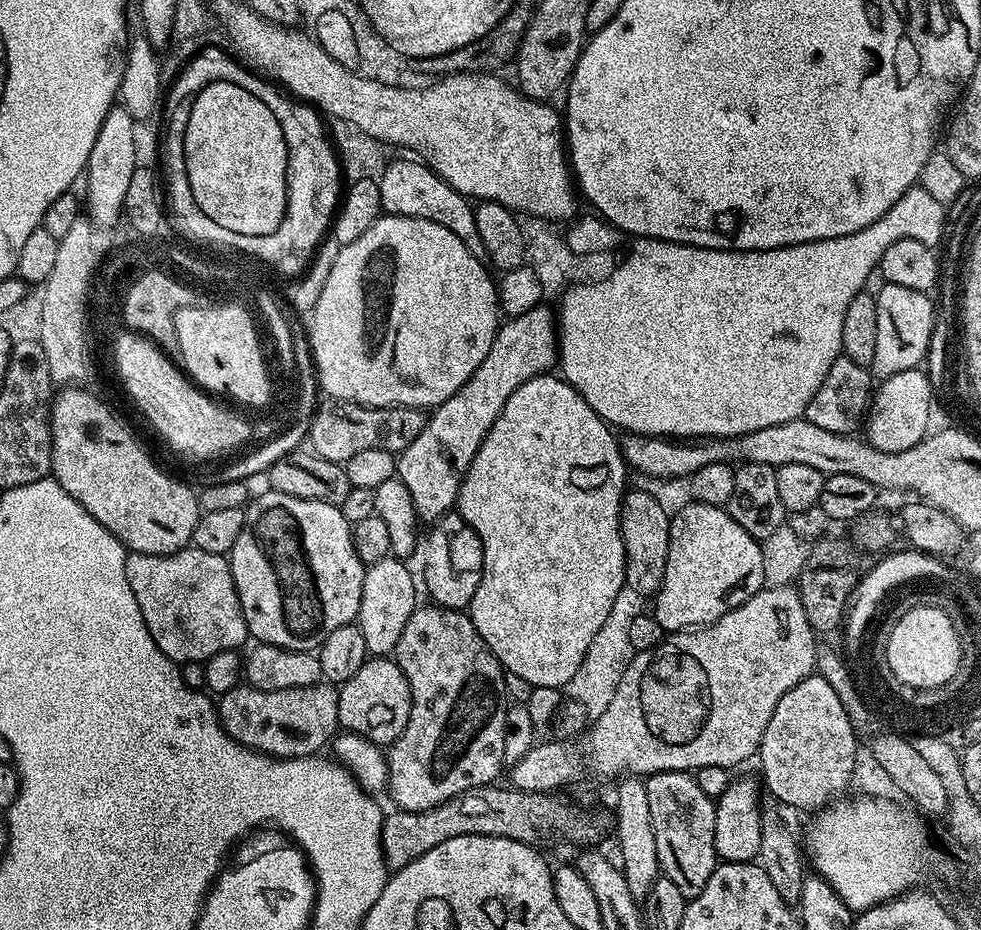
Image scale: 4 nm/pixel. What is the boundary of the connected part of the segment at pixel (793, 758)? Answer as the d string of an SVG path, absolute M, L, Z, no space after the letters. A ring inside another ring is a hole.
M818 674L808 676L802 682L798 682L798 686L782 694L778 706L774 706L774 718L770 718L766 734L762 734L758 761L760 760L760 768L764 771L763 787L767 795L769 792L774 799L781 800L792 808L819 810L837 799L847 784L853 783L857 745L858 737L852 729L850 718L838 694L834 694L834 686L830 686L830 682L826 682L826 678Z

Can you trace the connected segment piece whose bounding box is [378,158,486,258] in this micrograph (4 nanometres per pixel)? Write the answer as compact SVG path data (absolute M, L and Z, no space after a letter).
M408 158L412 160L392 160L384 168L384 173L378 176L380 185L380 206L381 209L389 216L409 216L410 218L426 218L430 222L438 222L438 226L446 226L446 230L450 230L450 234L458 234L458 238L462 238L462 242L466 242L466 246L478 257L486 257L486 246L482 246L482 238L478 234L478 226L476 225L476 213L474 204L469 197L462 195L458 190L454 190L454 186L450 186L427 164L416 158Z

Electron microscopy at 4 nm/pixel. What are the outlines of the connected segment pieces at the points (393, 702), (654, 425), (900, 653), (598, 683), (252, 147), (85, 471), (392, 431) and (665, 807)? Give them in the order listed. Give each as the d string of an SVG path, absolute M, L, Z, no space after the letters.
M369 658L346 683L339 685L340 697L338 698L338 718L340 728L345 733L360 735L364 739L379 746L391 746L395 740L406 730L406 722L410 718L410 706L412 705L412 691L406 682L406 674L397 666L392 658Z
M914 186L906 194L902 194L902 198L898 198L898 202L894 202L894 206L890 206L890 210L886 210L886 214L882 214L882 218L878 218L878 222L874 222L870 226L866 226L854 234L846 234L842 238L826 238L818 242L806 242L805 244L795 244L794 246L775 248L774 250L758 250L757 252L727 252L726 250L718 250L717 248L695 248L689 244L671 244L665 240L650 240L647 238L633 239L631 241L632 253L630 253L625 260L621 259L619 263L617 263L614 274L610 274L610 278L606 278L602 282L594 282L593 284L571 285L571 287L561 295L565 296L560 300L560 312L558 308L559 375L568 381L568 385L570 385L571 388L578 390L582 394L582 398L586 398L588 405L603 418L605 424L616 430L625 428L623 430L625 433L634 436L658 436L661 438L739 438L751 432L766 430L766 426L778 426L782 422L799 420L807 413L808 407L810 406L810 398L814 398L814 394L818 394L818 386L822 386L822 381L826 379L826 374L830 374L830 366L834 366L834 362L844 351L844 347L842 346L842 321L846 319L846 306L850 306L850 298L854 298L859 292L864 291L866 274L877 271L882 254L886 254L886 249L888 249L893 242L898 242L902 238L914 238L918 242L922 242L926 246L935 249L946 236L946 215L944 216L944 212L946 212L945 205L939 204L930 194L926 194L924 188Z
M922 605L909 611L894 628L891 646L886 646L888 656L892 656L894 674L906 684L916 688L942 686L949 682L961 666L962 643L956 638L958 625L945 610Z
M627 585L618 592L610 614L606 616L602 628L594 636L582 665L575 671L574 678L566 685L566 692L570 694L569 699L579 704L589 719L600 717L603 711L609 708L614 691L617 690L629 662L635 656L630 641L630 625L634 619L645 613L644 604L646 604L646 598Z
M212 81L204 91L204 96L197 101L193 124L188 124L188 173L194 174L196 200L204 204L204 212L214 214L226 227L250 232L262 232L275 227L276 220L280 220L280 208L284 208L284 144L280 141L280 128L276 128L276 120L272 120L272 112L260 104L260 100L252 100L248 92L240 92L240 88L232 88L232 84L217 84Z
M62 390L55 393L52 402L52 471L51 479L57 480L62 486L62 490L66 490L66 494L70 494L70 498L78 501L93 518L98 521L103 528L110 530L110 534L114 534L124 543L128 552L141 552L147 556L169 556L175 552L181 552L183 548L192 544L192 535L194 534L194 526L202 515L202 509L197 493L183 479L175 480L172 476L167 476L150 457L144 453L144 448L138 441L132 437L132 432L100 401L101 397L94 392L86 390Z
M328 398L317 407L306 440L316 455L344 465L361 450L381 448L393 454L404 452L406 446L422 434L425 419L425 413L418 408L367 408L354 402Z
M659 772L644 780L646 799L650 802L650 818L654 826L654 842L658 846L658 862L662 875L670 878L674 886L682 890L685 898L702 894L702 886L718 863L714 846L714 826L716 825L716 800L702 790L700 780L692 772Z

